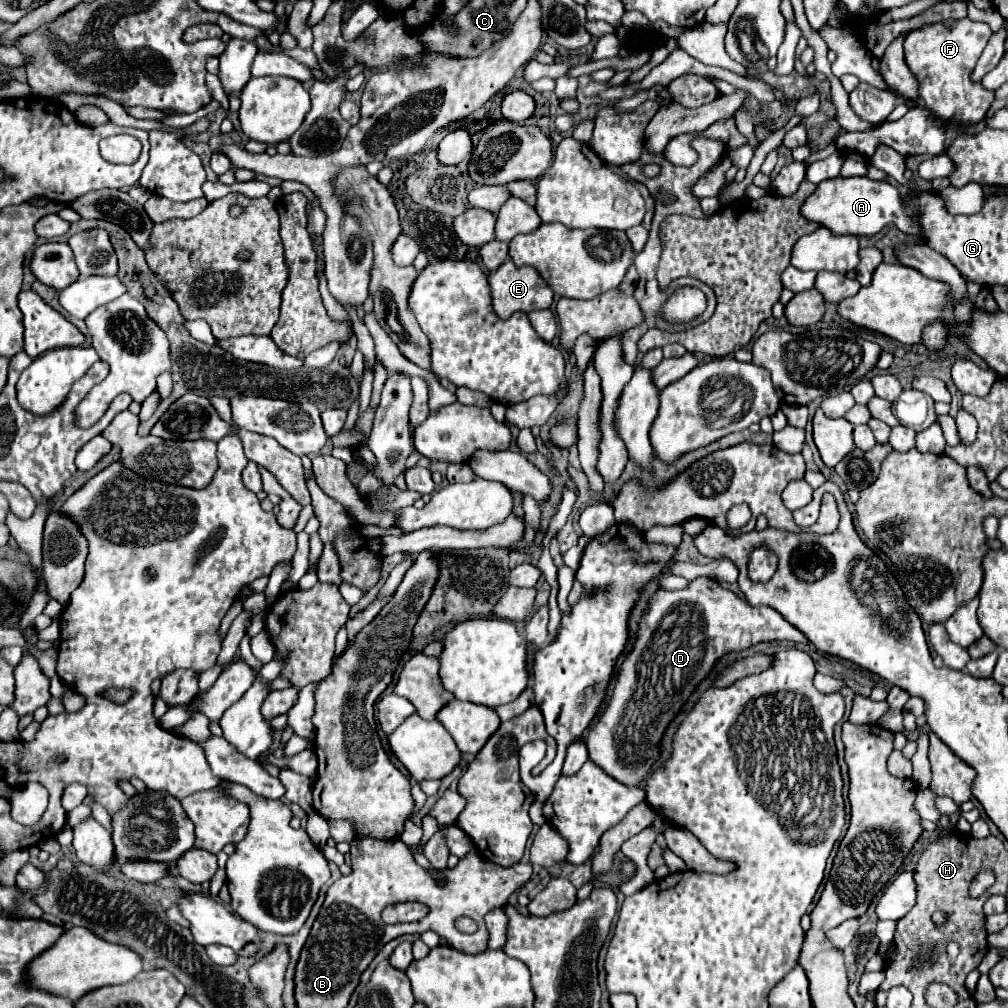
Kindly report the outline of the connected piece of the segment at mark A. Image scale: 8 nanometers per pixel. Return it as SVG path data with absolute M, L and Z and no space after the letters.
M836 177L822 181L802 205L802 215L808 221L824 225L836 235L874 235L888 223L896 225L908 237L924 235L916 221L906 213L898 189L886 181L872 181L868 177Z

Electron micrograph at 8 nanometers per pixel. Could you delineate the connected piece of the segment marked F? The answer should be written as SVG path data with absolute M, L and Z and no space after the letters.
M950 19L944 23L926 25L904 37L904 59L910 71L918 77L920 97L924 105L952 125L982 121L994 101L994 91L988 91L980 83L974 83L970 79L970 73L990 35L992 29L986 23L976 23L970 19Z

